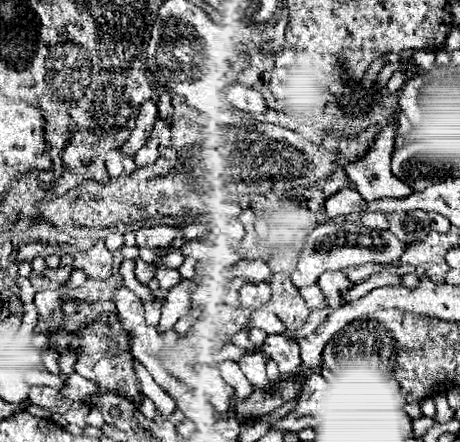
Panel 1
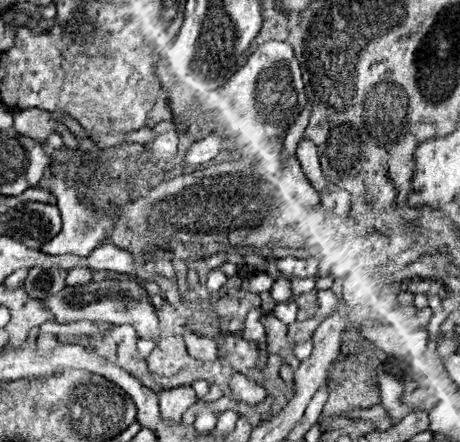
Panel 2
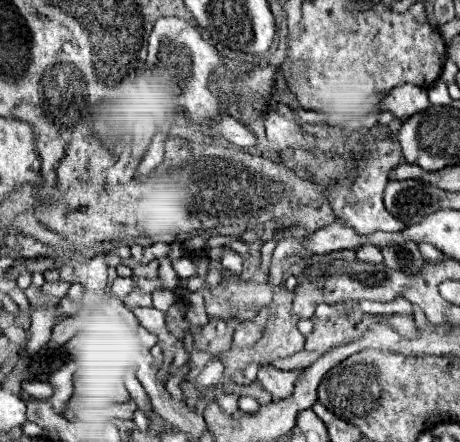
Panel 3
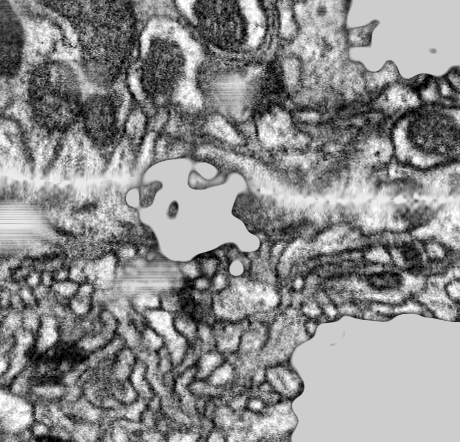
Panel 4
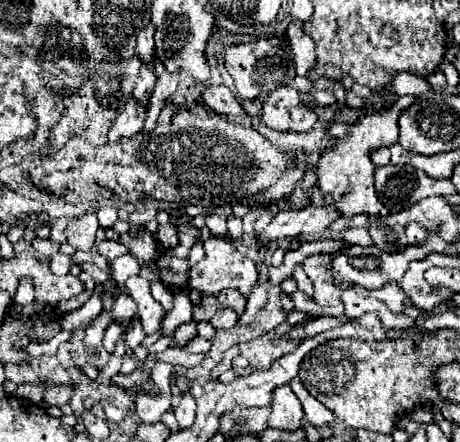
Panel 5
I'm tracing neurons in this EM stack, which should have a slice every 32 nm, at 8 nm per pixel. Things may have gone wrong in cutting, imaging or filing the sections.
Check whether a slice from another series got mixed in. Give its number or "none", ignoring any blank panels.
none

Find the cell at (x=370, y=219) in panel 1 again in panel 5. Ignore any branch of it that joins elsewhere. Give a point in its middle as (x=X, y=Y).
(x=352, y=236)

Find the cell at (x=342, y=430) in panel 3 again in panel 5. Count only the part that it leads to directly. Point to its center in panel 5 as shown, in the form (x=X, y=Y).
(x=315, y=413)

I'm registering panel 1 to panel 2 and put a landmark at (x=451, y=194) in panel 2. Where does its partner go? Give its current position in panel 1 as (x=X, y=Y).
(x=6, y=158)

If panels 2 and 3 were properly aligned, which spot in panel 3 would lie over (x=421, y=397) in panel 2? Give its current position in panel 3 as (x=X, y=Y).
(x=33, y=389)

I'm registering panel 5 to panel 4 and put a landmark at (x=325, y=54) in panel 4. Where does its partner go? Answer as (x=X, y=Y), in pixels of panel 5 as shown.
(x=336, y=36)

